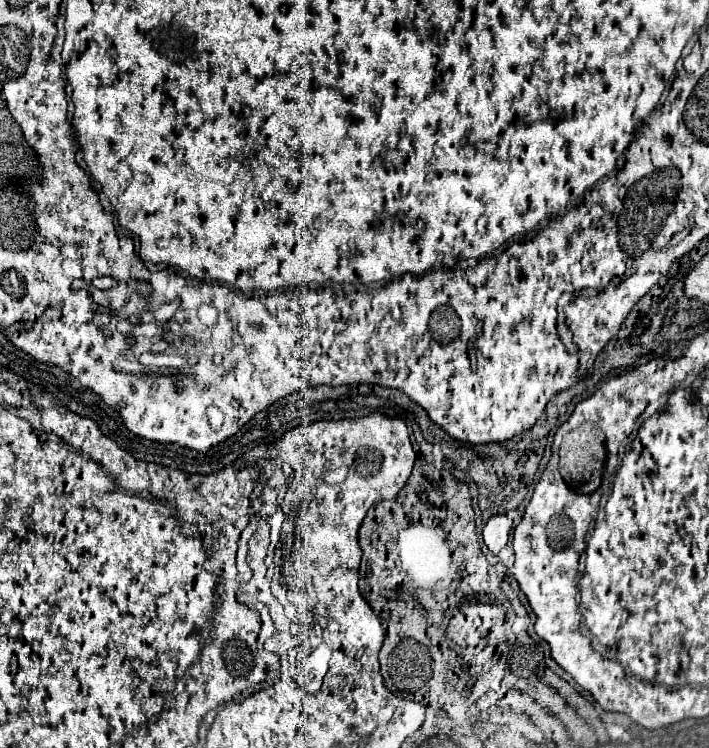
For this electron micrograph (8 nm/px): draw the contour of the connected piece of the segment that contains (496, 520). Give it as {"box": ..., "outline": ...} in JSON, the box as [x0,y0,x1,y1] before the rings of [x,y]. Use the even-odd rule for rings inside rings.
{"box":[484,514,512,554],"outline":[[[506,514],[492,516],[484,526],[484,542],[488,550],[498,554],[508,544],[510,530],[512,530],[512,520]]]}

